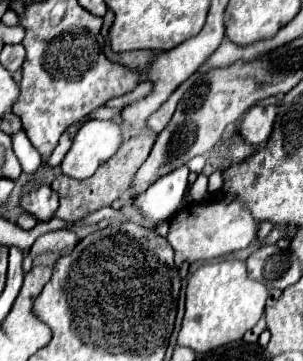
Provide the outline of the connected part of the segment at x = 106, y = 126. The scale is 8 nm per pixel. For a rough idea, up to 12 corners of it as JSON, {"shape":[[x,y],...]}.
{"shape":[[89,120],[61,162],[83,180],[123,142],[121,126]]}

